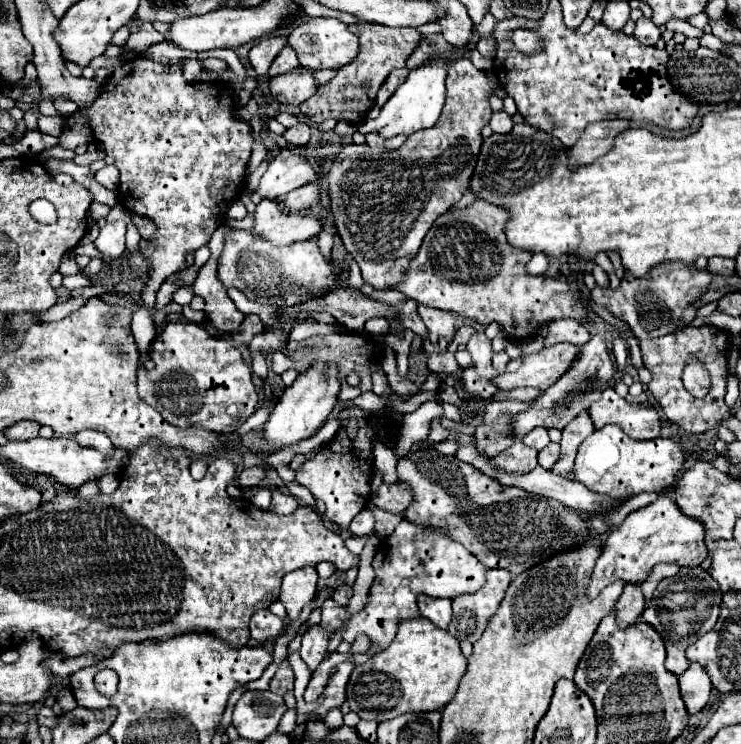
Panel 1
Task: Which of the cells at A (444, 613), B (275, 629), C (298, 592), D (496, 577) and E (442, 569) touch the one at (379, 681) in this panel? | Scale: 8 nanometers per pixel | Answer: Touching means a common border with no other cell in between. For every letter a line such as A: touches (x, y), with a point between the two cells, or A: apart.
A: touches (433, 622)
B: apart
C: apart
D: touches (452, 635)
E: touches (395, 634)

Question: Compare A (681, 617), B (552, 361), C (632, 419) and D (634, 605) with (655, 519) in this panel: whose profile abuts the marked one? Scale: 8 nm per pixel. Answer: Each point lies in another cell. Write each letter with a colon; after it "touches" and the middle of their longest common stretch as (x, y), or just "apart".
A: touches (689, 566)
B: apart
C: apart
D: touches (633, 583)

